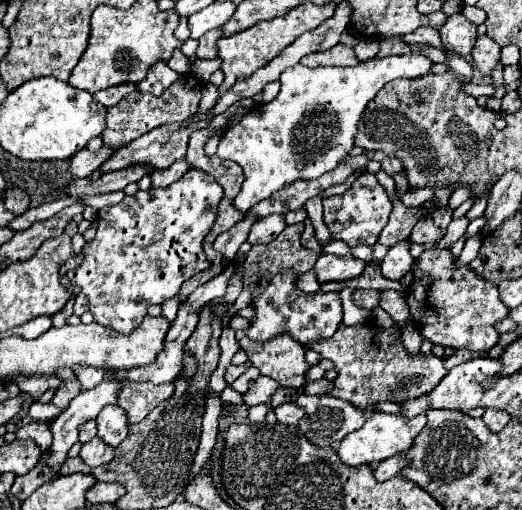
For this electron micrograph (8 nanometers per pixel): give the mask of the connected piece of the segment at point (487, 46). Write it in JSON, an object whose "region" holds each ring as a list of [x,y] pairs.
{"region":[[[479,35],[475,41],[475,47],[471,51],[475,65],[479,67],[479,71],[483,75],[491,75],[497,61],[499,61],[499,53],[501,53],[501,45],[497,41],[493,41],[489,35]]]}

